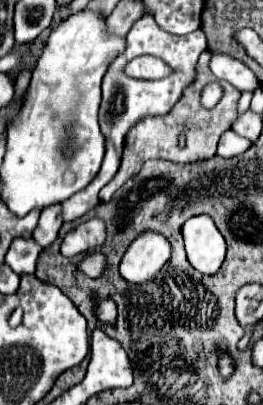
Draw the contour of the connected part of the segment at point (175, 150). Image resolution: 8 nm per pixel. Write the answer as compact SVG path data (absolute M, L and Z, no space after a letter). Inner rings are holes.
M204 51L200 55L200 61L196 65L196 79L190 87L186 87L186 91L182 93L182 99L172 107L170 113L162 115L162 117L146 117L142 121L138 121L126 135L126 143L124 143L124 157L122 157L122 165L118 169L118 173L114 175L114 179L102 187L100 191L100 201L110 201L112 195L132 177L140 171L142 163L148 159L170 159L170 161L186 161L186 163L196 163L196 161L206 161L210 157L216 155L216 143L220 139L220 135L224 131L228 131L232 127L232 123L236 121L236 103L238 103L238 89L232 87L228 81L220 81L212 75L208 61L210 61L212 53ZM218 81L222 87L222 99L218 101L216 107L212 109L204 109L200 103L200 93L208 83Z

